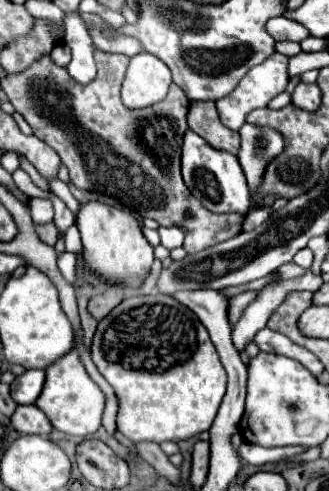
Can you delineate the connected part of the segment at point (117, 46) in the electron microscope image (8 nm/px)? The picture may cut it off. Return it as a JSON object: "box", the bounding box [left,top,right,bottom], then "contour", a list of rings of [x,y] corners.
{"box":[90,33,143,57],"contour":[[[90,33],[90,35],[92,35],[92,39],[94,39],[94,45],[96,45],[100,51],[121,53],[131,57],[143,50],[140,42],[132,37],[119,35],[109,40],[106,39],[106,37],[94,35],[94,33]]]}

